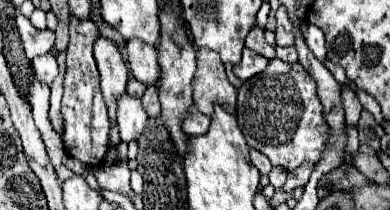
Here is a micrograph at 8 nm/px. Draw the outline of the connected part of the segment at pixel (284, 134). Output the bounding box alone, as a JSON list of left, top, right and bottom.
[237,59,327,171]

